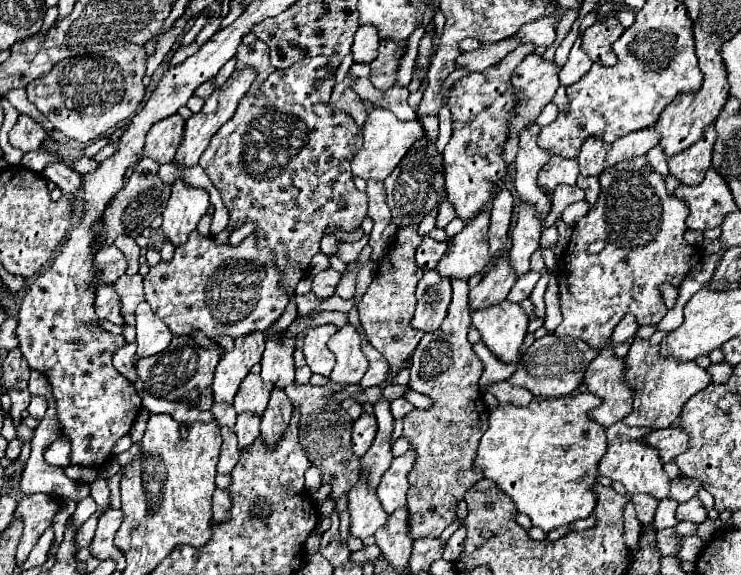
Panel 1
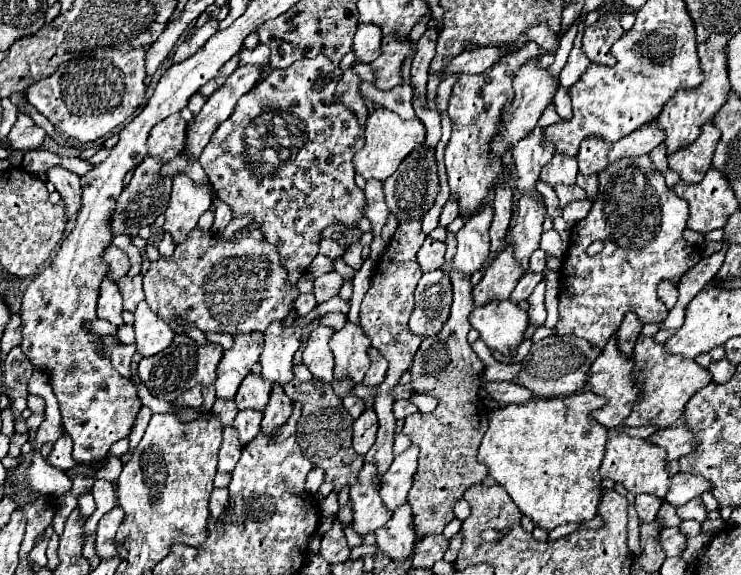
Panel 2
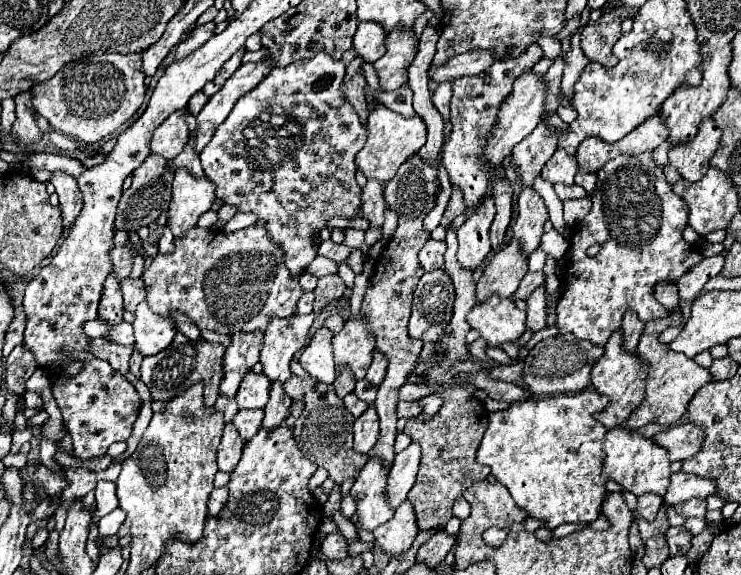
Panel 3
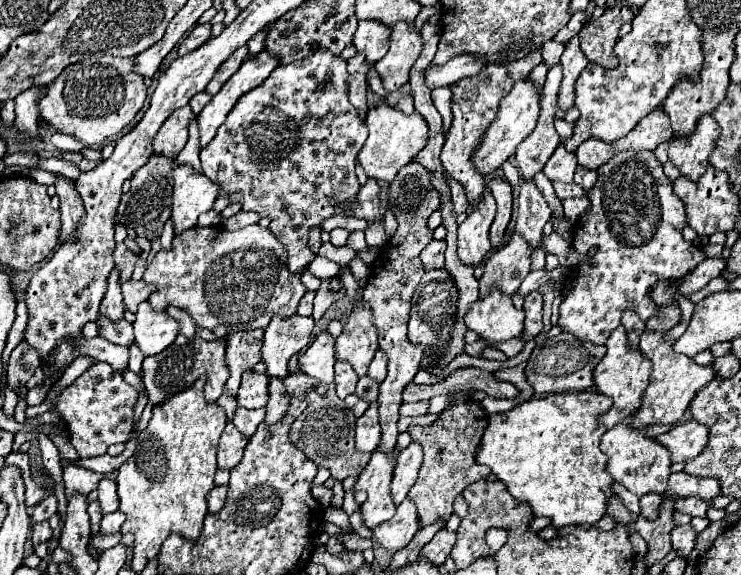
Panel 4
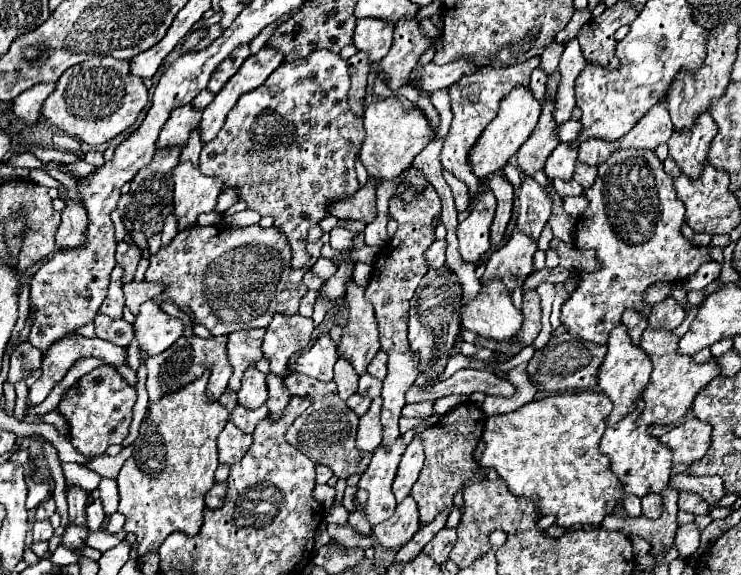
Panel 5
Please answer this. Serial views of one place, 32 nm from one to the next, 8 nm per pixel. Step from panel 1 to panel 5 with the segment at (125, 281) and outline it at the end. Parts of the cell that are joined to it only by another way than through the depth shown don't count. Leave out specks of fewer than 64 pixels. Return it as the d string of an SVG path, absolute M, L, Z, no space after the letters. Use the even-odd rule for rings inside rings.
M132 280L132 282L126 282L122 286L122 290L124 290L124 298L126 298L126 308L132 314L136 314L142 302L150 300L152 296L158 296L164 288L160 284L152 284L152 282L146 282L146 280L142 280L142 282Z

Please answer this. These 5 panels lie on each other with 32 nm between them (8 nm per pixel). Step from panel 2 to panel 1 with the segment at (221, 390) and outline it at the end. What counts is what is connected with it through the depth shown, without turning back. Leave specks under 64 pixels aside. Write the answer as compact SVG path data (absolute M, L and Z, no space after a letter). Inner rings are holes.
M252 332L236 338L234 342L236 342L234 350L226 352L216 366L212 382L214 402L232 404L240 382L246 378L250 368L260 362L266 338L262 332Z

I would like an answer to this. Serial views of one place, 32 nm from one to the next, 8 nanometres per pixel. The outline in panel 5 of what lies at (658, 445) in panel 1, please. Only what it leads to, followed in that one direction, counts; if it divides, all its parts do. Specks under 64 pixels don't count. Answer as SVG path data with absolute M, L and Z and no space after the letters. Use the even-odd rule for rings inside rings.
M690 418L682 422L680 426L672 428L670 432L660 436L660 442L666 444L674 454L674 464L690 464L692 460L698 460L704 456L704 450L708 448L712 428L696 418Z

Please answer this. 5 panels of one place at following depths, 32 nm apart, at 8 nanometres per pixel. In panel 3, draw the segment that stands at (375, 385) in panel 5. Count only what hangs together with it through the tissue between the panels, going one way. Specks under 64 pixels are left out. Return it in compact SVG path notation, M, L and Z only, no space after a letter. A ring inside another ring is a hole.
M360 380L360 382L356 382L354 394L356 394L360 400L364 400L364 402L370 406L370 404L374 404L374 400L376 400L376 386L368 384L366 380Z

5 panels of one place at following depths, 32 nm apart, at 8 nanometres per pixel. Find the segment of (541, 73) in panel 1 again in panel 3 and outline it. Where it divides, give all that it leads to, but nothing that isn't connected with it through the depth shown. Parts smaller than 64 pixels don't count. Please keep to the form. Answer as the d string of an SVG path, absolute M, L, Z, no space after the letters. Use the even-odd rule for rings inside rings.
M528 68L528 70L524 70L524 72L514 80L514 92L512 92L512 96L500 106L498 124L496 124L496 128L492 130L492 136L488 138L488 144L486 144L486 148L484 148L484 158L486 158L488 164L500 166L500 164L502 164L502 158L508 156L508 154L512 154L512 148L536 128L536 124L540 122L540 116L542 116L542 112L544 112L546 96L548 96L548 78L546 78L546 74L540 76L540 74L536 74L532 68Z

